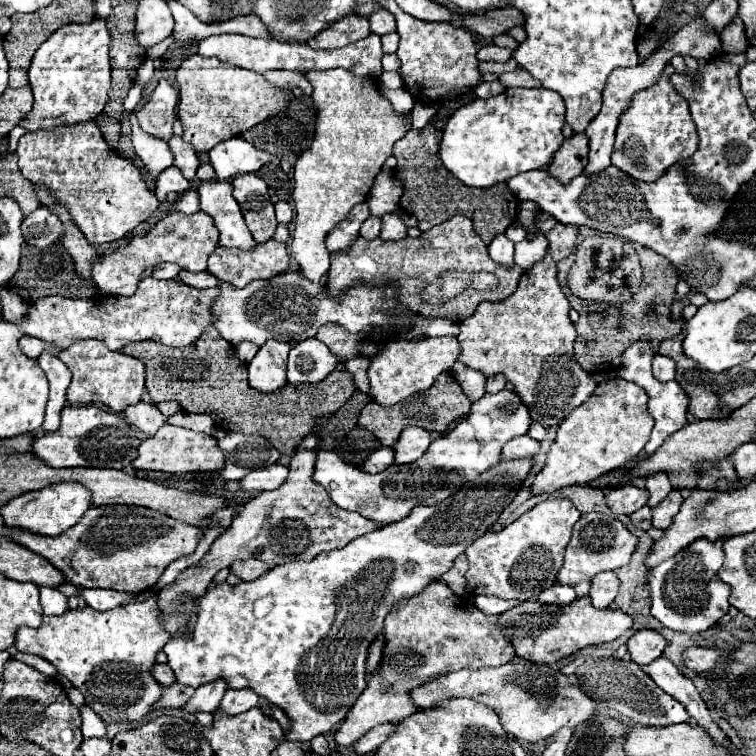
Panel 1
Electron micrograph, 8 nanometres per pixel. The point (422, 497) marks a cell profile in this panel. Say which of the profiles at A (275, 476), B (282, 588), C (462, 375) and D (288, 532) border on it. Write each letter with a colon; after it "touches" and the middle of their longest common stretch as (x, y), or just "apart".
A: apart
B: touches (443, 499)
C: touches (479, 397)
D: touches (334, 501)

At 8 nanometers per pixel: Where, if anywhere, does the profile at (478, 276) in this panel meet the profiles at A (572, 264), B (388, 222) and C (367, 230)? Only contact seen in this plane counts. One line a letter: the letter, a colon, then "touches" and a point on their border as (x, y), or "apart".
A: apart
B: touches (392, 240)
C: touches (368, 239)

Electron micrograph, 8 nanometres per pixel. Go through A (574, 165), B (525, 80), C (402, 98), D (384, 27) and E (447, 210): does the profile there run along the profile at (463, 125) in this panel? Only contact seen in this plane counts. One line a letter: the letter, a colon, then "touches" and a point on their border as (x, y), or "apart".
A: touches (555, 153)
B: touches (523, 87)
C: apart
D: apart
E: touches (454, 175)

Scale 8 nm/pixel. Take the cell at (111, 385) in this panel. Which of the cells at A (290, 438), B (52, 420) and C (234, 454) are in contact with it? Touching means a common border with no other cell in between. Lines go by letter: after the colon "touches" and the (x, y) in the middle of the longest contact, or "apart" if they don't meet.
A: touches (140, 361)
B: touches (71, 376)
C: apart

